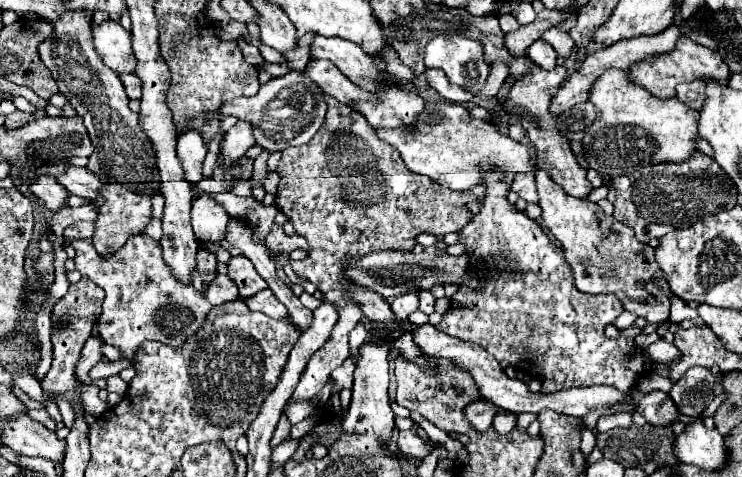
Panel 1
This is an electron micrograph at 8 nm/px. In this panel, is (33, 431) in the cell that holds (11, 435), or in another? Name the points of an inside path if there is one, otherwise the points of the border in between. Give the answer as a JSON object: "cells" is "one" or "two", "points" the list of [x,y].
{"cells":"one","points":[[22,433]]}

